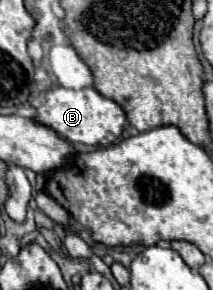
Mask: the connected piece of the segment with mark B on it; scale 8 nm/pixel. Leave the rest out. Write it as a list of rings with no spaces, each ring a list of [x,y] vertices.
[[[56,86],[56,88],[44,92],[44,102],[36,108],[34,120],[38,124],[52,128],[60,138],[64,138],[68,142],[82,142],[82,144],[90,144],[90,146],[108,146],[122,134],[122,128],[126,124],[126,114],[116,102],[104,98],[94,88],[68,90],[68,88]]]

